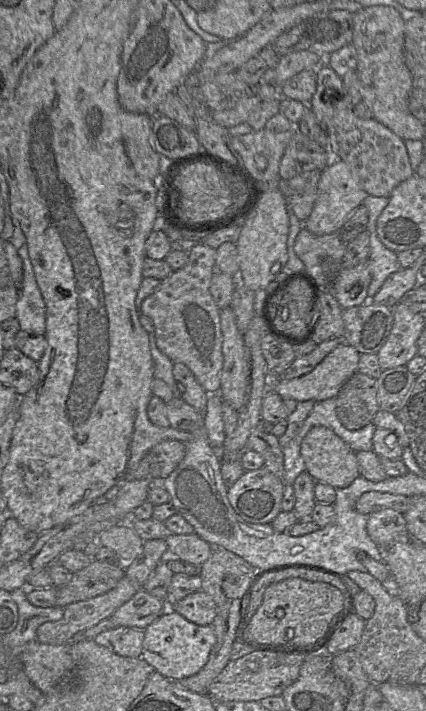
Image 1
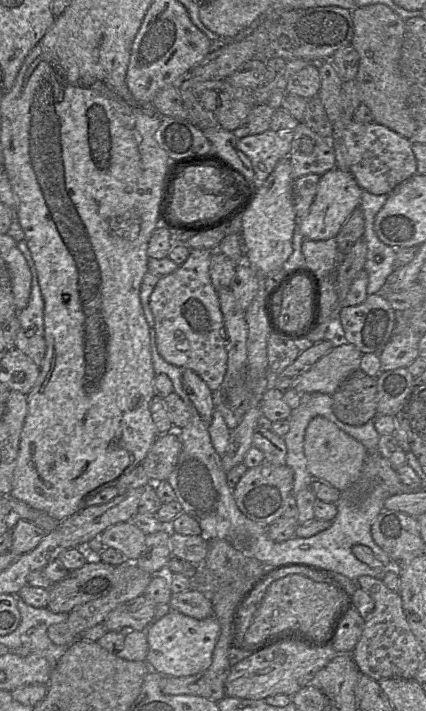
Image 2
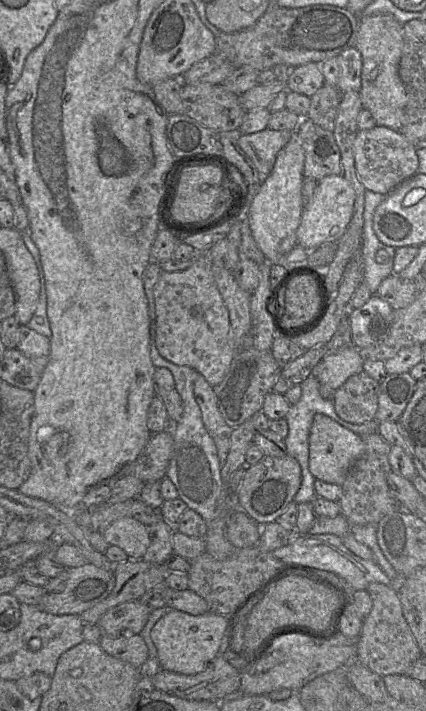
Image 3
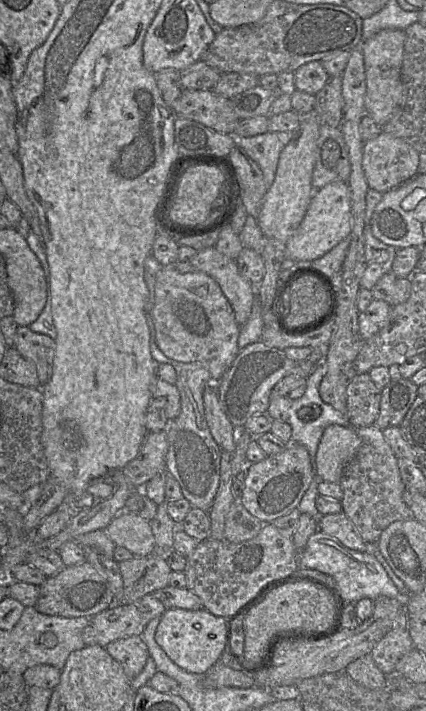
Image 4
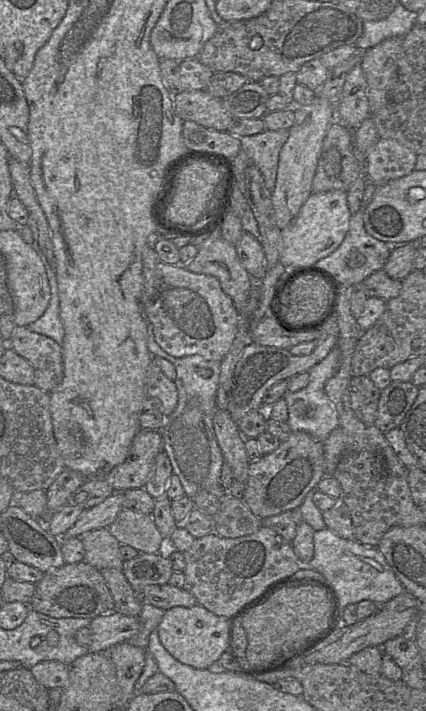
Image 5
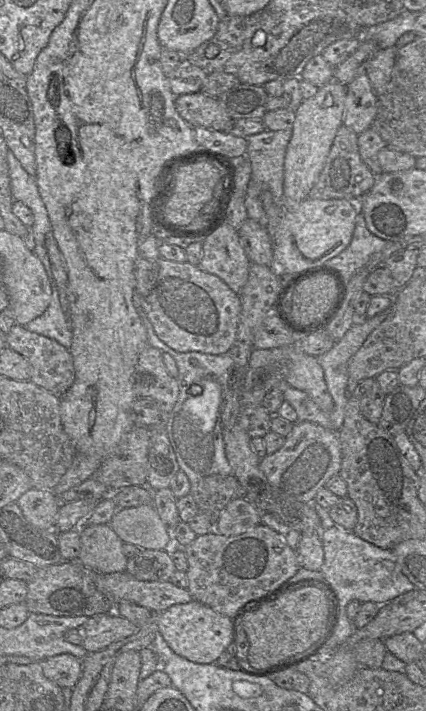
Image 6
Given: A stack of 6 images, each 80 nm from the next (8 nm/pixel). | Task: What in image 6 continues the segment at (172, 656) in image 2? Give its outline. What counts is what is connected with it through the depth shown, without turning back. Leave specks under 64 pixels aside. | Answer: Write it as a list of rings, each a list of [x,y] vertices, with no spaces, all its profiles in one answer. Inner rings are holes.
[[[197,600],[175,604],[157,614],[157,631],[177,655],[199,664],[216,663],[234,640],[234,629],[230,618]]]

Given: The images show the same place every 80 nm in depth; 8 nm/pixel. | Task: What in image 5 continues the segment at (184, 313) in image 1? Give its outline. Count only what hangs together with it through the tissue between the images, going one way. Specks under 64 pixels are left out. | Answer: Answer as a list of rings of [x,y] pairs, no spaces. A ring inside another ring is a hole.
[[[157,263],[145,313],[153,326],[156,343],[176,358],[200,355],[209,361],[222,361],[238,330],[239,312],[218,279],[193,273],[181,264]]]

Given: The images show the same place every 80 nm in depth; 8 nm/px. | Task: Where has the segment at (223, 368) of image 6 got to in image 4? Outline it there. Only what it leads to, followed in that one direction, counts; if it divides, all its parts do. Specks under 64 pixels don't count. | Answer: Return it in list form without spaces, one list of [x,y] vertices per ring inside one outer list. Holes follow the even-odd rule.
[[[147,312],[147,325],[151,357],[158,364],[166,363],[173,366],[176,372],[175,386],[180,394],[180,413],[170,421],[166,429],[168,452],[165,470],[168,475],[178,481],[183,497],[190,502],[192,507],[209,512],[219,487],[222,450],[216,444],[207,425],[203,392],[207,386],[218,388],[219,381],[213,382],[210,372],[199,362],[184,363],[166,357],[155,343],[155,329],[150,312]]]

